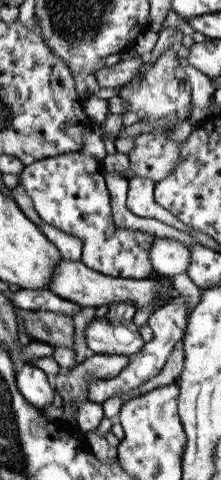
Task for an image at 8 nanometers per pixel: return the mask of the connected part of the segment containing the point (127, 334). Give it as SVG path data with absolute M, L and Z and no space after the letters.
M106 316L92 319L84 330L84 336L89 353L96 355L117 354L131 357L144 345L134 319L110 321Z

